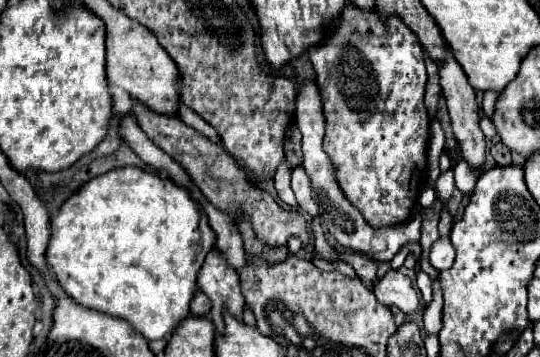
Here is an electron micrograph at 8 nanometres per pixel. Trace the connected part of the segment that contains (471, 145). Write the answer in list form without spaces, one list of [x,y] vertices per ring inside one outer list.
[[[448,50],[448,60],[444,60],[444,64],[440,64],[440,86],[442,86],[442,92],[448,102],[448,114],[450,114],[450,124],[452,124],[452,132],[456,138],[456,148],[460,150],[460,156],[464,156],[468,166],[472,170],[480,172],[486,162],[486,142],[484,142],[484,134],[478,126],[480,116],[478,116],[476,94],[474,94],[474,88],[468,84],[468,78],[464,76],[460,64],[456,64],[450,50]]]

